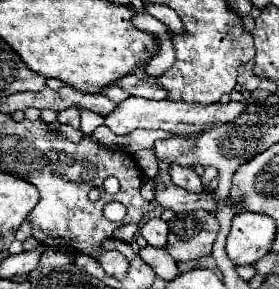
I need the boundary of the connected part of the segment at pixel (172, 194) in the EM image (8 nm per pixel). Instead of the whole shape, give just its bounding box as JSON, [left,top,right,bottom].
[155,161,219,213]

